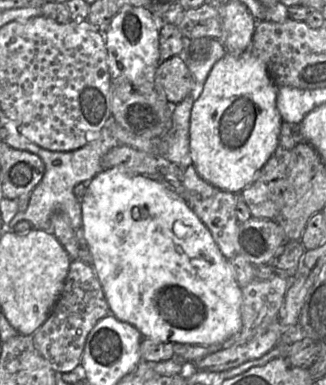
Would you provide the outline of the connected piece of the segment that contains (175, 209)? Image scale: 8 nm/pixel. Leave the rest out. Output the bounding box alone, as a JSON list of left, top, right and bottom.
[81,168,242,346]

